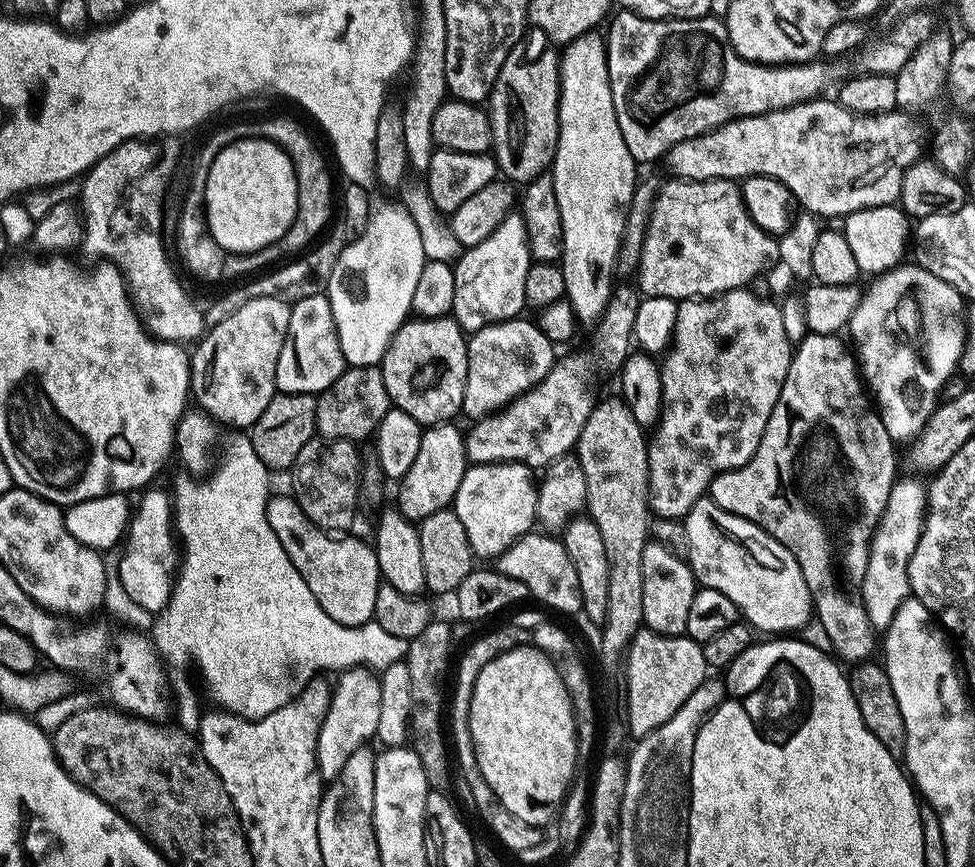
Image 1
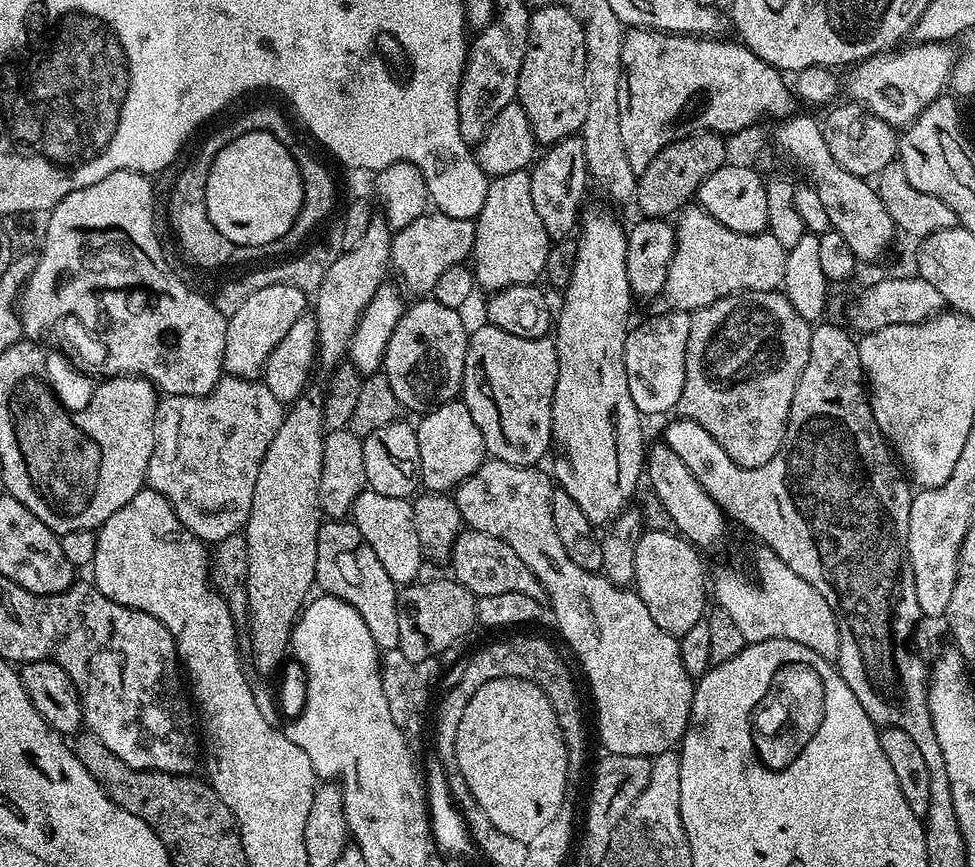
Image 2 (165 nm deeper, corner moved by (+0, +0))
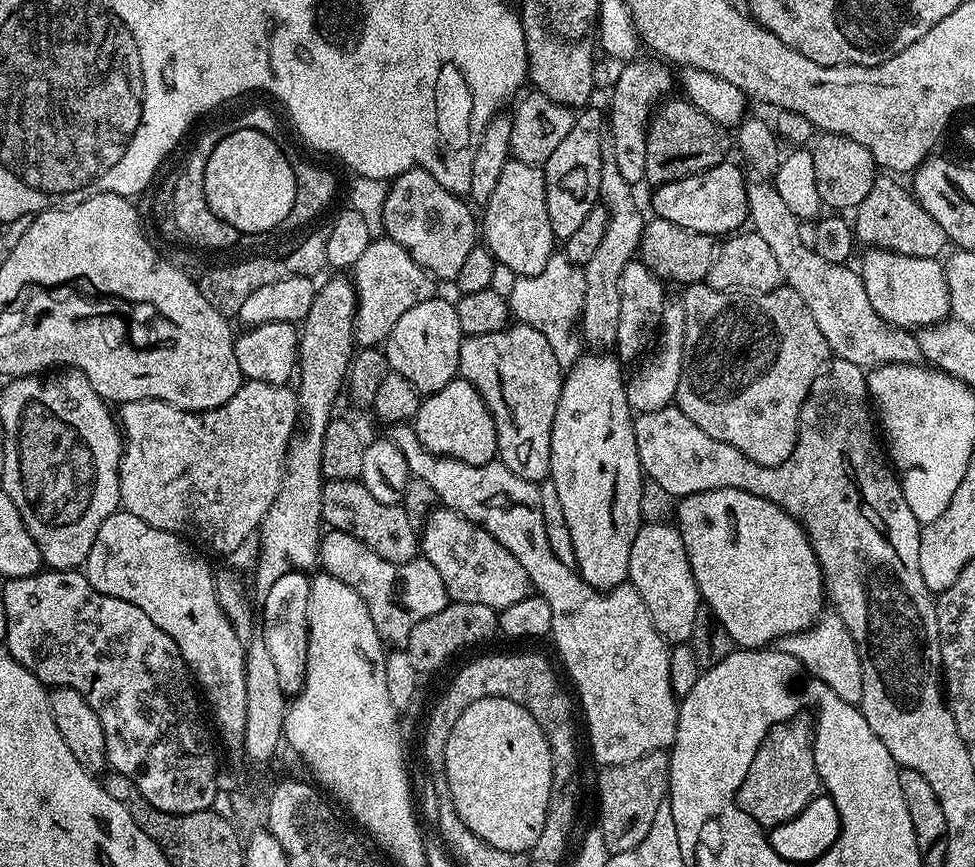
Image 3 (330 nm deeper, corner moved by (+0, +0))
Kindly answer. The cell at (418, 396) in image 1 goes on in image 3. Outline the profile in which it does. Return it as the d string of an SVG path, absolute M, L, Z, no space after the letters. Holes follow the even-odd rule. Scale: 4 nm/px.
M433 298L410 306L402 318L390 330L382 345L388 367L406 378L420 394L437 392L446 382L457 379L460 370L460 342L462 333L458 326L456 305L450 299Z

